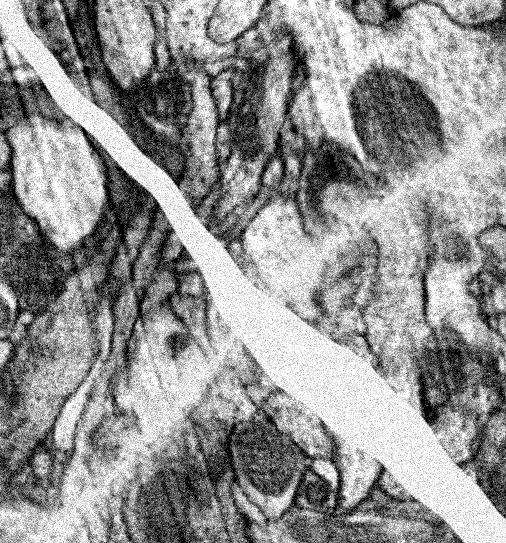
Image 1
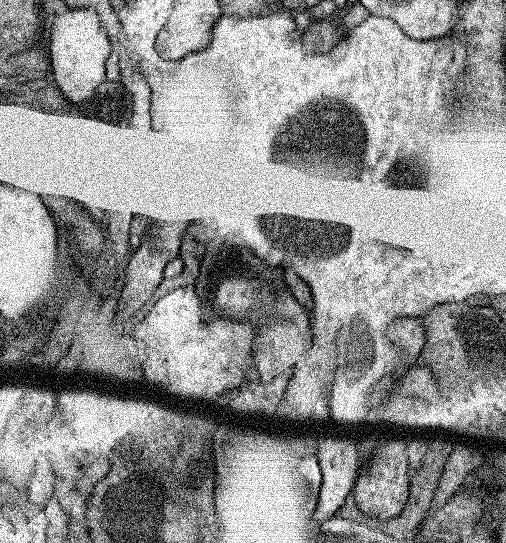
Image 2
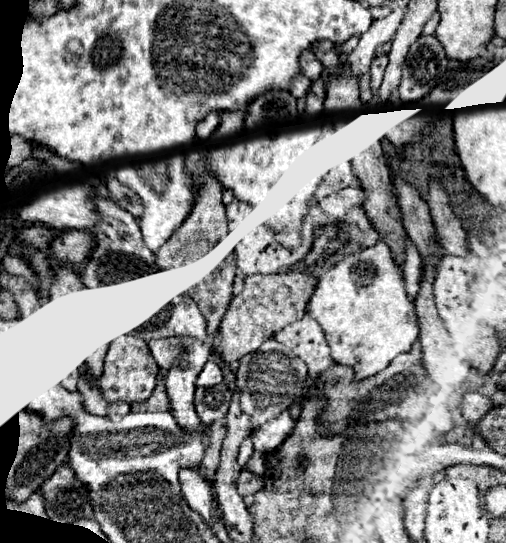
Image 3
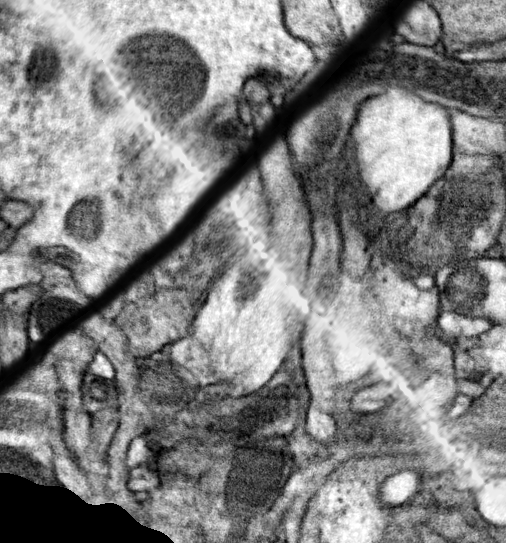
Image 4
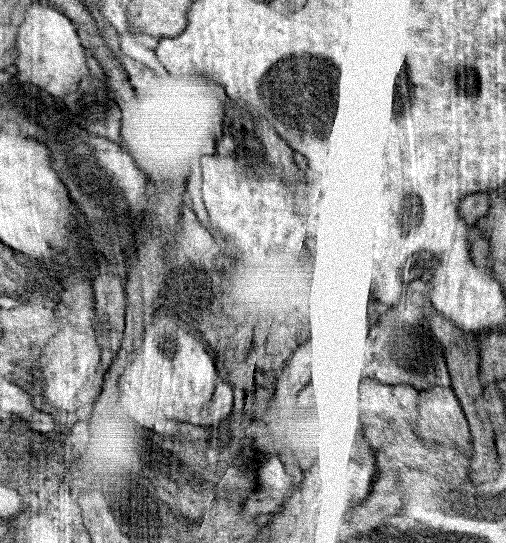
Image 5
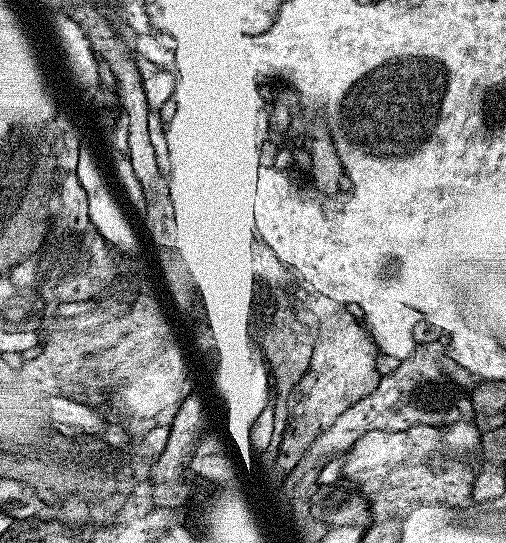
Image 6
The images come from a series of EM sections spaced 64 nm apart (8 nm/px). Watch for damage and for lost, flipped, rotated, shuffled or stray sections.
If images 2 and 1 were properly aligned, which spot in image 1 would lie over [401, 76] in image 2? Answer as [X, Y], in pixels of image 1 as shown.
[458, 61]

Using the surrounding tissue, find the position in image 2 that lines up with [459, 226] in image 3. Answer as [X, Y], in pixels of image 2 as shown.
[43, 351]

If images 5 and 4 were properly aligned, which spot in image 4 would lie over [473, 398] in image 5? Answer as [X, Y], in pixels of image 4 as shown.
[10, 349]

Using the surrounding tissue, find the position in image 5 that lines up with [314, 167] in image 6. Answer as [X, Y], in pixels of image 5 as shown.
[263, 145]

